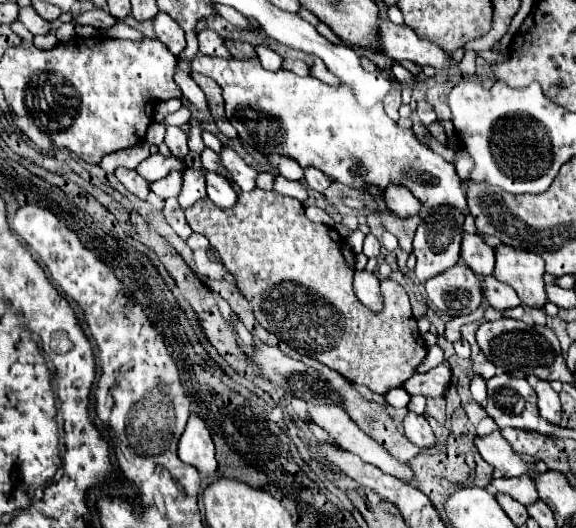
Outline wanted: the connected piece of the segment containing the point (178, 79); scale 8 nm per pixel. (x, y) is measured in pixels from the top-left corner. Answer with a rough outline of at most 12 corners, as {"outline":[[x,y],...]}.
{"outline":[[175,69],[175,83],[183,97],[201,111],[207,101],[199,85],[183,69]]}

